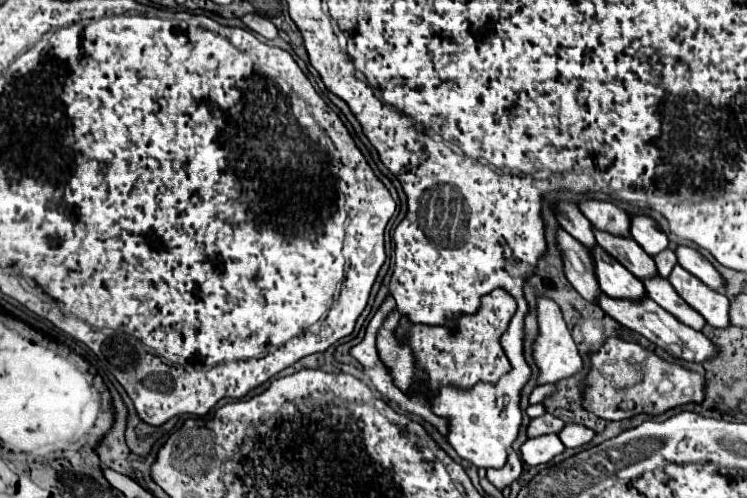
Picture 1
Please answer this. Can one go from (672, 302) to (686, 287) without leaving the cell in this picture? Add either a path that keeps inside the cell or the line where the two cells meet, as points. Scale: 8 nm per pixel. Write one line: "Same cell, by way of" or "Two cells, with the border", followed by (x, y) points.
Two cells, with the border (668, 279), (669, 283), (675, 288), (675, 291), (687, 302), (687, 305), (696, 309), (708, 324)

